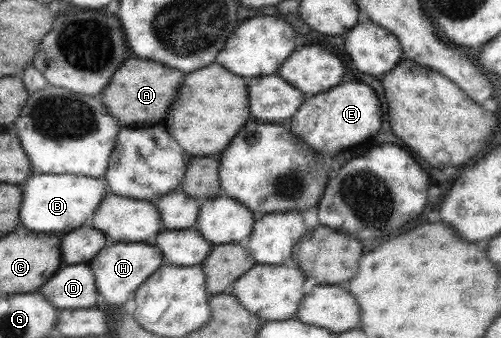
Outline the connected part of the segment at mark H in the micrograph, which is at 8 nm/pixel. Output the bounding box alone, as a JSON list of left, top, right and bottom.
[87,242,164,307]

